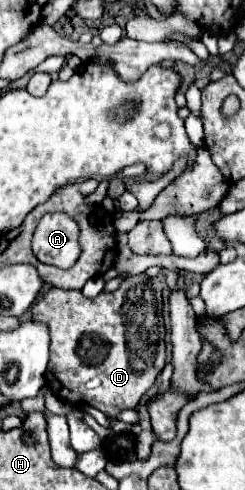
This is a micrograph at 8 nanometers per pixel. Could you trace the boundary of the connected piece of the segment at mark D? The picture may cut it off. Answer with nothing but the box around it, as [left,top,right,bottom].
[31,274,167,416]

